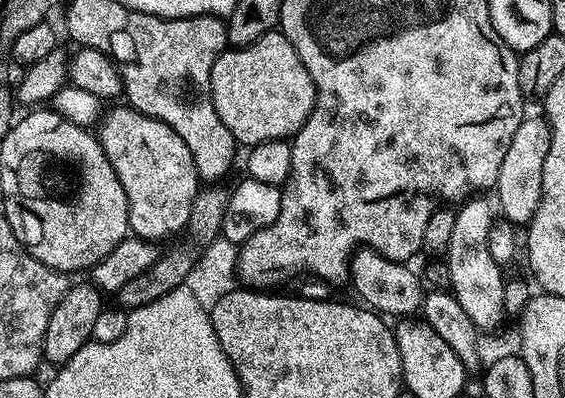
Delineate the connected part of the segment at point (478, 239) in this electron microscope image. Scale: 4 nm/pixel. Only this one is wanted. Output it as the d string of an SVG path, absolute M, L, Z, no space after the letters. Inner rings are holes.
M471 196L457 207L456 224L452 227L452 240L444 251L444 260L450 265L449 289L454 299L468 312L468 320L478 327L479 331L494 330L507 317L504 308L504 288L507 279L502 278L503 267L492 260L488 252L488 232L496 220L496 210L486 196Z

